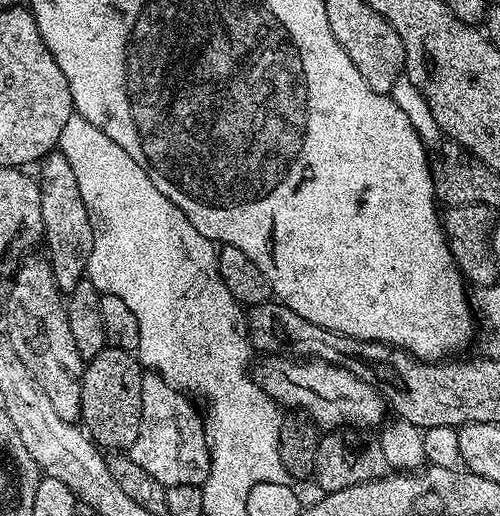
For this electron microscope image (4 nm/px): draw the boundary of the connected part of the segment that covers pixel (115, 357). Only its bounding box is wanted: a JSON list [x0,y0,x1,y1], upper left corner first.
[80,346,142,449]

